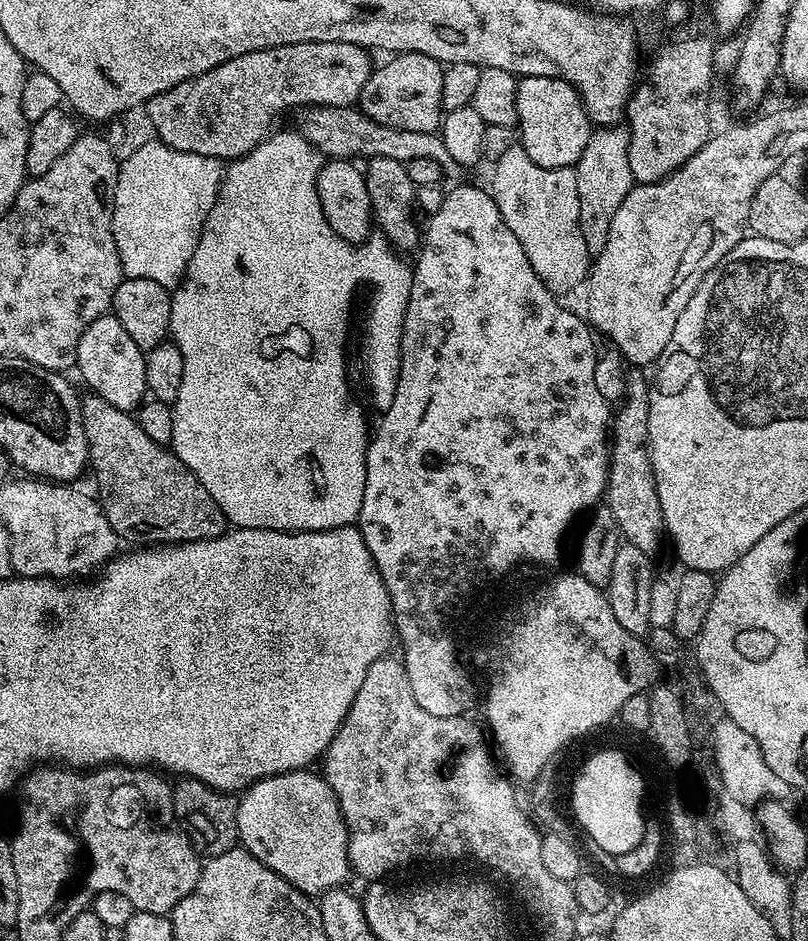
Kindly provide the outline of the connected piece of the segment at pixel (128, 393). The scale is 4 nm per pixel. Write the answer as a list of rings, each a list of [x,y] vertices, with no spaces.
[[[111,314],[98,318],[86,326],[82,338],[78,342],[76,368],[80,376],[89,384],[95,395],[106,398],[110,406],[118,406],[118,410],[132,412],[145,403],[148,387],[146,386],[146,353],[134,346],[134,338],[126,334],[122,322]]]

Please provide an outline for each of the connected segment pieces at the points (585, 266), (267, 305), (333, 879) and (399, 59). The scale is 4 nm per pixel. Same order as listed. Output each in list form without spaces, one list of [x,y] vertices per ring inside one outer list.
[[[519,143],[512,144],[510,149],[506,150],[505,154],[502,154],[502,158],[491,165],[491,168],[490,174],[484,174],[479,179],[477,178],[476,185],[484,193],[488,194],[490,198],[493,198],[495,205],[498,206],[499,213],[502,214],[503,221],[506,222],[506,226],[513,231],[514,236],[519,239],[522,244],[523,252],[527,256],[527,260],[534,268],[535,273],[538,274],[540,280],[543,281],[548,289],[553,292],[553,295],[556,296],[563,296],[562,294],[574,289],[578,285],[581,287],[590,274],[592,257],[588,252],[588,248],[586,248],[586,242],[582,236],[580,224],[578,223],[580,218],[580,200],[578,196],[578,182],[575,169],[573,167],[544,168],[538,166],[538,164],[526,154],[525,148],[520,146]]]
[[[277,131],[275,134],[269,135],[268,139],[263,140],[261,144],[257,144],[254,150],[250,150],[240,159],[233,160],[227,165],[226,175],[223,177],[220,185],[220,194],[216,198],[216,205],[210,210],[210,214],[204,223],[204,228],[200,231],[198,246],[190,258],[187,270],[184,272],[184,279],[180,281],[178,287],[172,292],[170,326],[168,330],[171,339],[178,346],[178,350],[182,350],[182,362],[184,365],[182,366],[182,390],[178,390],[178,398],[172,410],[174,414],[174,434],[172,435],[170,447],[179,460],[196,475],[198,482],[202,482],[202,486],[206,486],[206,490],[210,490],[210,498],[214,498],[214,502],[218,502],[218,506],[224,511],[225,521],[229,525],[238,528],[261,528],[262,530],[274,530],[275,532],[321,532],[331,528],[347,528],[359,521],[364,487],[366,486],[366,454],[368,453],[368,441],[370,439],[370,424],[368,428],[367,422],[364,421],[364,407],[369,404],[372,408],[383,410],[388,408],[392,401],[391,391],[385,388],[384,392],[383,386],[376,380],[380,380],[384,375],[388,375],[389,385],[395,386],[398,382],[398,374],[400,373],[400,339],[402,338],[406,306],[410,298],[412,268],[409,261],[407,264],[404,261],[407,259],[403,255],[398,254],[397,249],[393,248],[384,239],[383,235],[373,235],[365,240],[363,244],[354,245],[346,243],[342,237],[334,234],[330,222],[326,222],[324,212],[320,209],[318,190],[314,187],[314,167],[312,168],[314,149],[312,144],[306,142],[306,138],[302,138],[299,131],[279,132]]]
[[[316,770],[283,772],[249,784],[236,805],[236,835],[244,851],[286,878],[286,882],[294,885],[296,891],[316,898],[332,888],[341,887],[345,883],[344,879],[350,876],[350,865],[348,828],[340,812],[340,803],[336,801],[334,790],[323,775],[319,771],[312,771]]]
[[[401,52],[385,60],[388,61],[381,68],[380,65],[373,67],[358,101],[360,111],[382,126],[415,132],[436,132],[444,112],[442,78],[445,65],[421,52]]]

